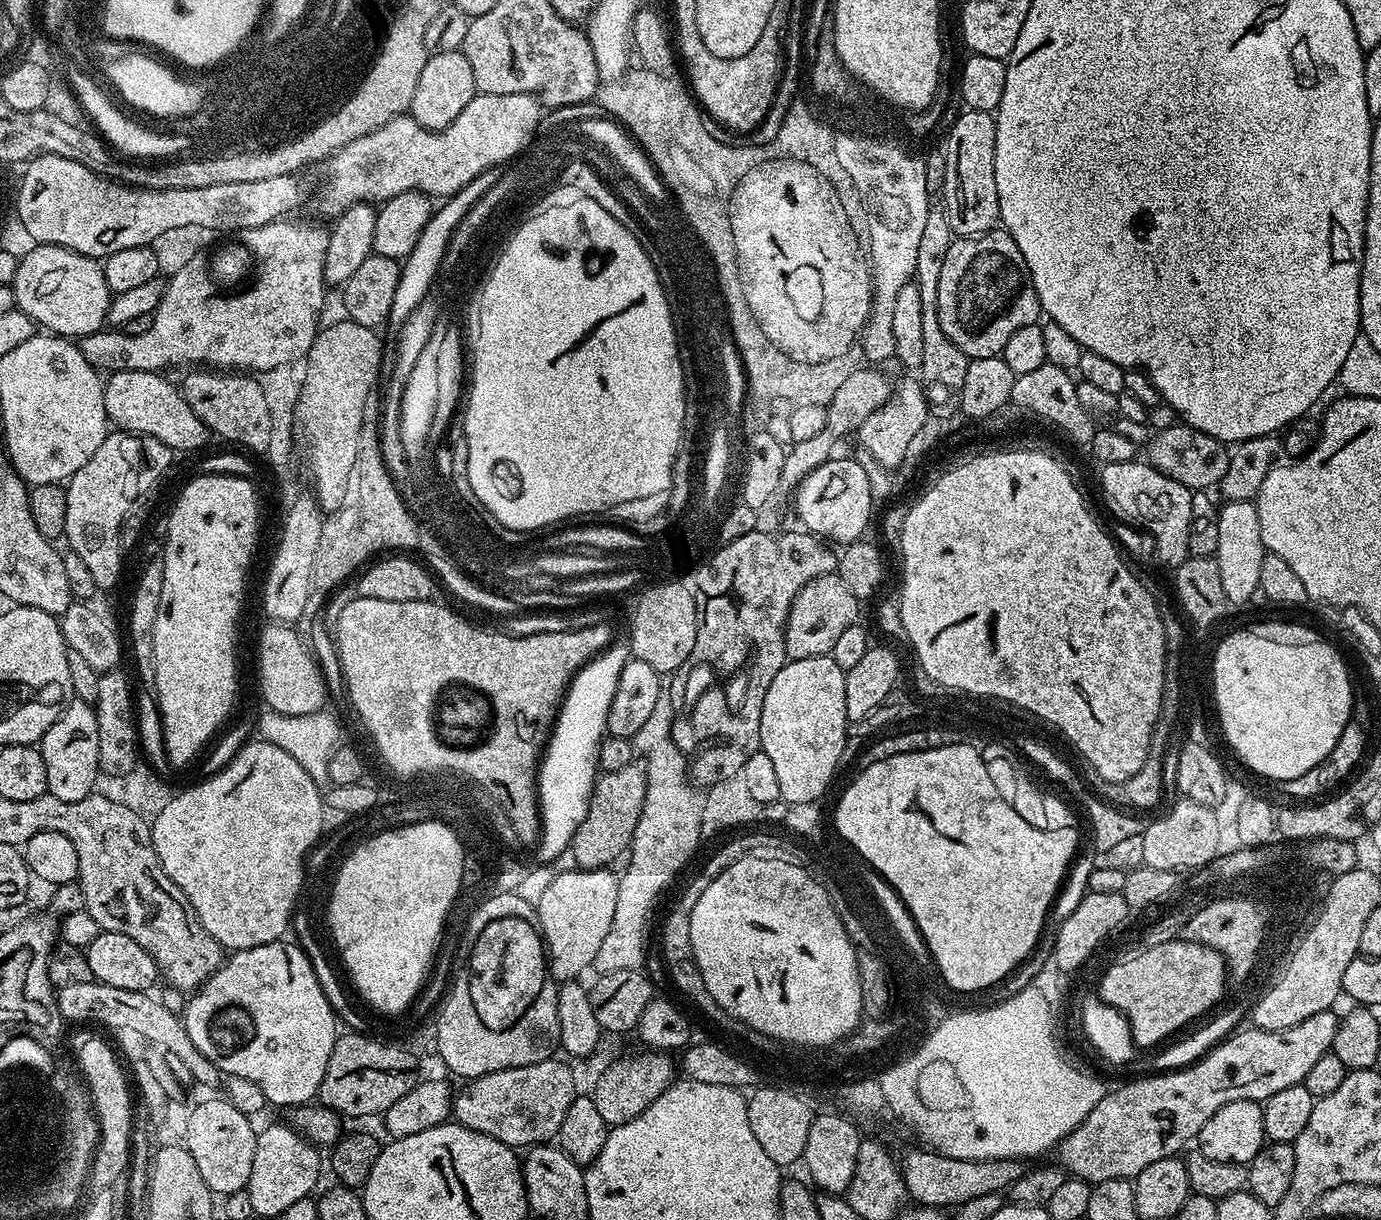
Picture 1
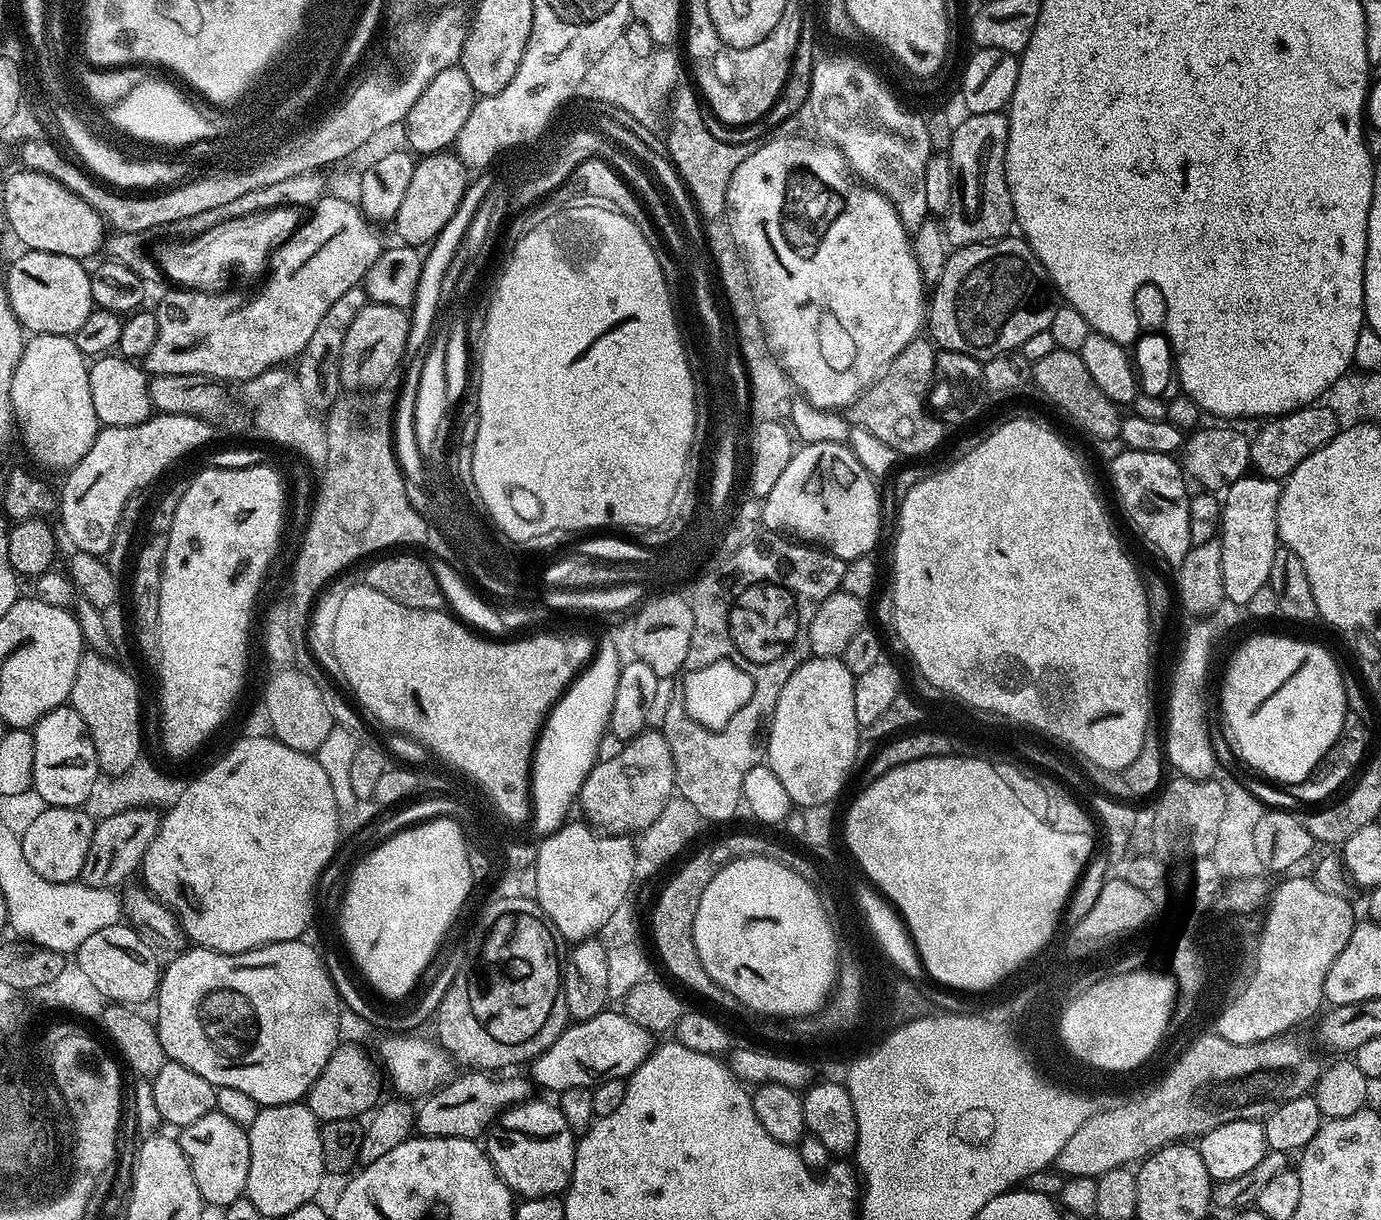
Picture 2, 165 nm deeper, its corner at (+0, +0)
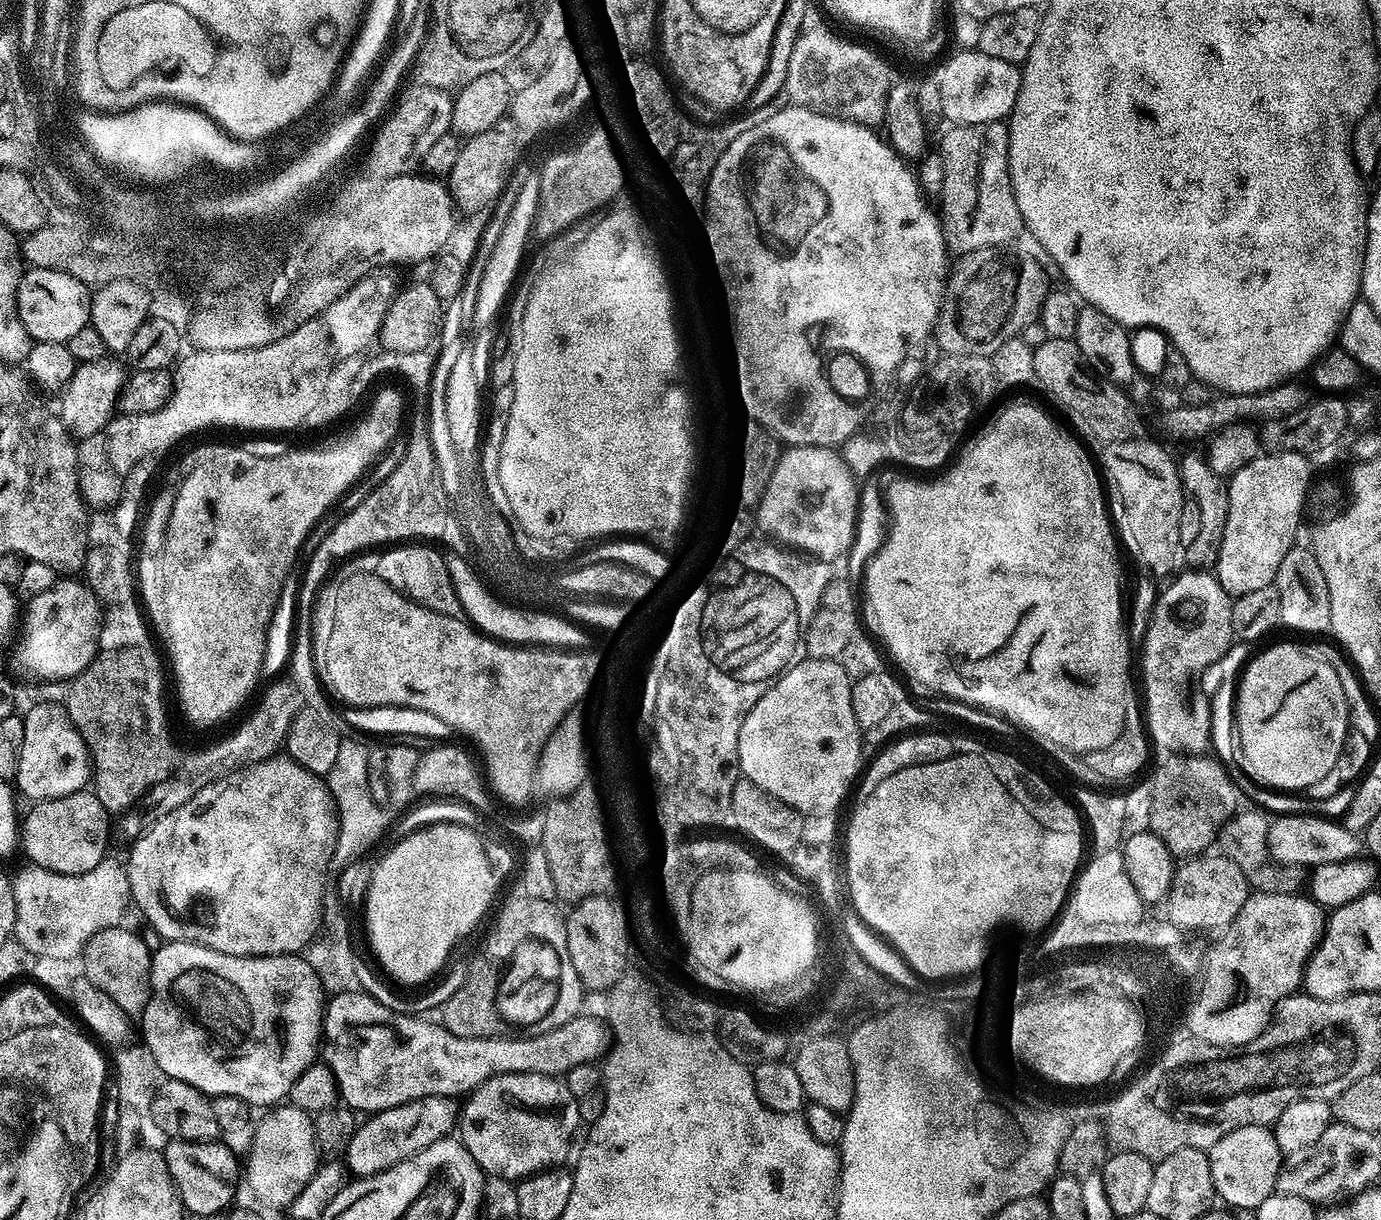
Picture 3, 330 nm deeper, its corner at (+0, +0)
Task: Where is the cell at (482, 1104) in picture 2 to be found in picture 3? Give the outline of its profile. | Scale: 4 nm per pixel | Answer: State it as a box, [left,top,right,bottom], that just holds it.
[346,1096,458,1178]

